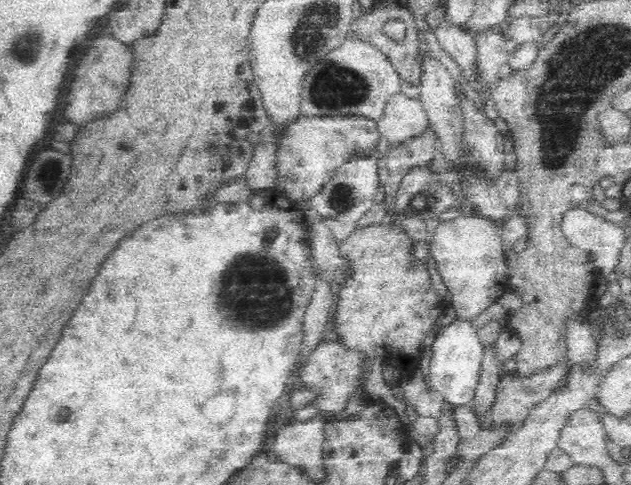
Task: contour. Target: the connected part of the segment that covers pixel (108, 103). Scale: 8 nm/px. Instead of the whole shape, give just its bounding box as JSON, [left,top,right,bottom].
[65,32,133,124]

